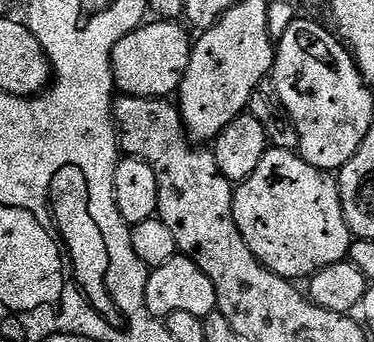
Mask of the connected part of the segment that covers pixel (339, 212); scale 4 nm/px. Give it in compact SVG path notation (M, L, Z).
M269 148L259 162L259 167L251 171L246 181L240 182L233 190L233 214L235 227L243 235L243 243L255 255L255 259L275 275L297 283L299 279L314 277L323 267L346 260L349 247L355 238L349 232L349 224L341 206L341 187L332 172L311 167L301 158L300 152L291 149Z

